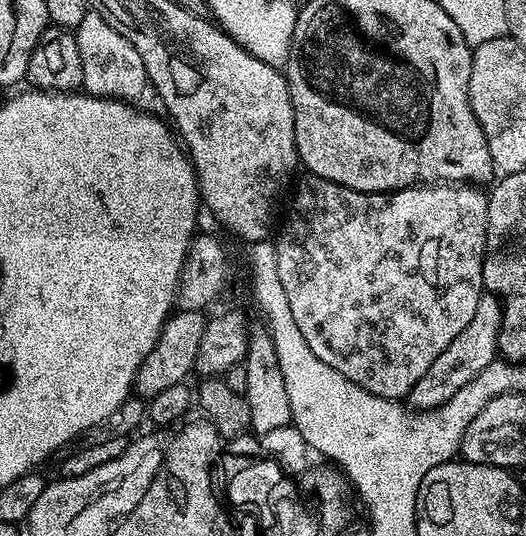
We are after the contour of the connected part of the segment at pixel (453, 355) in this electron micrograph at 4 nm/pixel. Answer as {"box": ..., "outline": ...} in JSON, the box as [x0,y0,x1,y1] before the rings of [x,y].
{"box":[406,295,504,411],"outline":[[[481,295],[470,323],[466,323],[466,327],[458,331],[454,343],[450,343],[450,347],[446,347],[446,351],[442,351],[442,355],[438,355],[434,363],[430,363],[430,371],[426,371],[426,375],[422,375],[418,383],[414,383],[414,387],[408,392],[406,398],[407,404],[417,411],[436,409],[454,395],[458,395],[458,391],[462,391],[462,387],[466,387],[470,379],[486,371],[486,367],[490,367],[490,363],[498,357],[496,344],[502,327],[503,314],[504,307],[499,297]]]}

